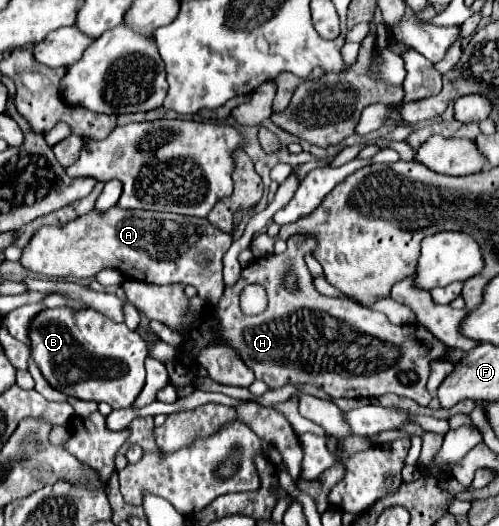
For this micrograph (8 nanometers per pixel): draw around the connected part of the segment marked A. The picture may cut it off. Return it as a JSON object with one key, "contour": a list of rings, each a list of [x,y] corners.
{"contour":[[[118,205],[108,211],[90,211],[64,225],[44,225],[22,250],[20,263],[32,273],[46,277],[94,277],[102,269],[118,269],[124,279],[144,283],[194,285],[206,303],[216,303],[224,291],[222,257],[232,245],[232,233],[222,233],[208,219],[130,211]]]}

